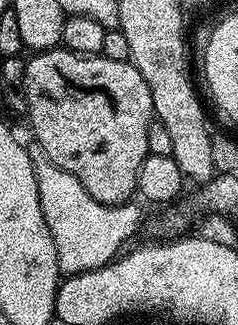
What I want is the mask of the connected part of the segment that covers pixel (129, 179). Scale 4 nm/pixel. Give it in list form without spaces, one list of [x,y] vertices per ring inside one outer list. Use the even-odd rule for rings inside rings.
[[[62,47],[47,49],[43,53],[32,52],[26,58],[26,62],[26,116],[28,118],[31,117],[31,129],[35,132],[34,140],[45,151],[45,155],[49,155],[51,162],[57,167],[69,171],[69,175],[73,175],[73,179],[77,179],[77,183],[81,183],[81,187],[85,187],[85,191],[89,191],[89,195],[93,195],[93,199],[97,199],[97,203],[105,203],[106,205],[128,204],[137,193],[137,171],[141,171],[141,163],[148,155],[147,136],[149,135],[151,122],[155,117],[153,99],[149,95],[149,87],[145,83],[145,79],[141,79],[141,71],[137,71],[137,67],[132,65],[130,61],[118,61],[117,59],[109,59],[102,55],[86,57],[84,53],[74,53]]]

